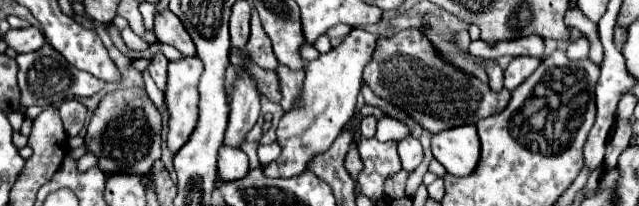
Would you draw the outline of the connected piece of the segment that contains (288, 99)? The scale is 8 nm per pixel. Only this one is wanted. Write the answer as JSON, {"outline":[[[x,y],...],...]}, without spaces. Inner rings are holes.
{"outline":[[[279,65],[277,75],[281,81],[281,91],[283,91],[281,107],[287,111],[291,109],[291,105],[295,105],[295,101],[299,101],[299,89],[303,89],[305,71],[291,71],[285,65]]]}

